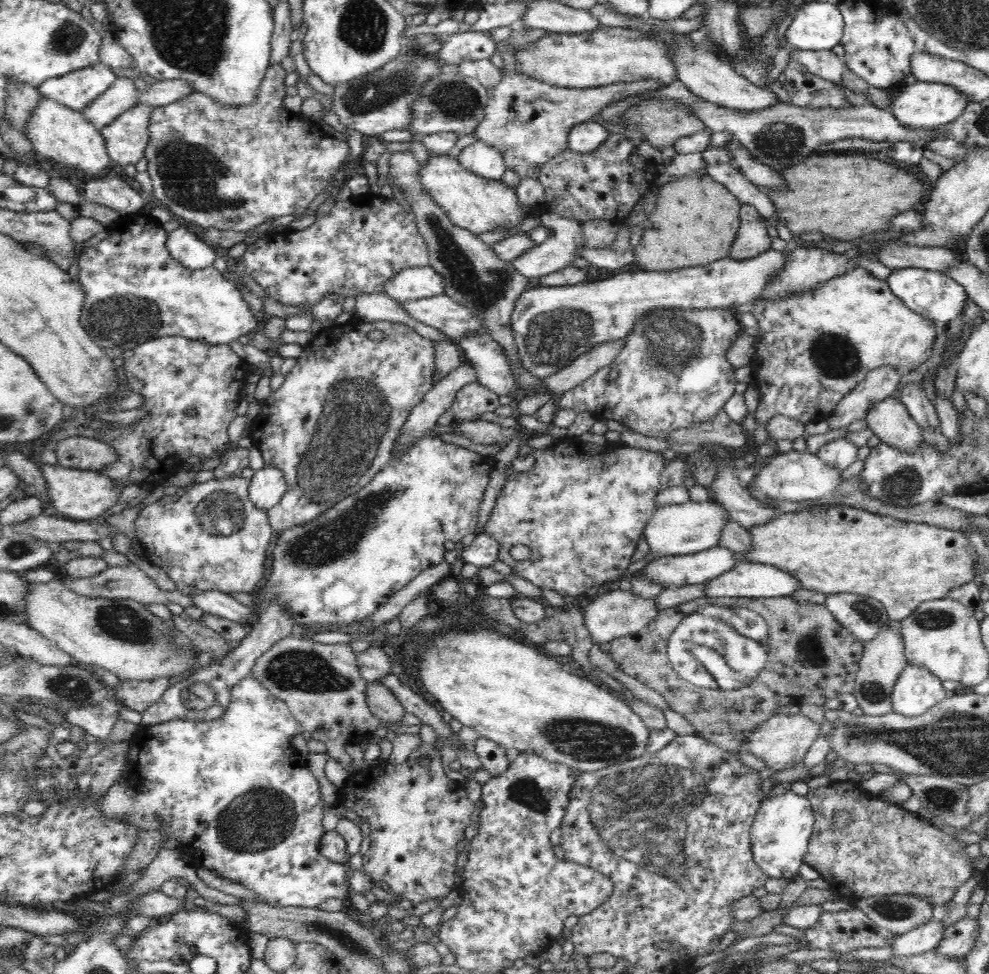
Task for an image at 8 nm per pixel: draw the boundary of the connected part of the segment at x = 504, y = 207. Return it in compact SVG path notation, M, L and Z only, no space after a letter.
M430 153L425 166L419 170L421 188L446 213L446 216L460 228L478 235L500 227L515 229L519 222L530 215L521 209L523 205L516 197L516 188L506 187L500 180L475 175L458 162L457 157Z

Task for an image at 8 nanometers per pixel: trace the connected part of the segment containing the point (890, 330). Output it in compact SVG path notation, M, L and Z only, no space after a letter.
M856 268L842 276L834 276L828 282L824 282L822 286L810 290L810 292L800 292L800 294L790 294L786 298L776 298L776 300L760 299L756 300L752 306L748 307L757 320L759 331L754 337L753 346L755 348L754 357L750 361L751 372L753 373L753 384L759 390L760 398L757 410L755 412L755 422L767 425L767 422L775 414L782 414L788 418L793 418L798 422L808 423L810 421L821 421L827 419L834 410L834 407L854 388L868 372L880 366L893 366L900 370L906 368L908 371L918 368L920 364L924 364L930 356L932 356L932 346L936 335L940 331L939 325L932 319L926 318L906 306L894 293L890 290L889 284L885 280L874 277L872 272L868 272L866 268Z

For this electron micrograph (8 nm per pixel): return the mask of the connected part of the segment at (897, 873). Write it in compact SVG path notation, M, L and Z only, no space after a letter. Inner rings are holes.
M850 779L810 789L806 797L811 802L815 823L803 862L817 870L821 878L829 883L831 894L854 901L872 896L911 894L925 898L936 906L950 902L958 888L973 876L973 858L966 853L966 843L952 839L931 825L930 821L920 819L917 813L904 810L878 794L862 791ZM842 809L852 815L852 820L848 826L837 828L833 826L833 816Z

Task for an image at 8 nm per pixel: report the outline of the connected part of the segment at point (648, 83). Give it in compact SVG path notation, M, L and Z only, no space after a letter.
M504 68L501 73L502 80L500 80L498 86L494 86L494 88L490 88L487 91L484 120L477 127L474 135L476 135L478 141L484 141L487 145L496 148L503 156L507 168L513 170L520 178L539 178L541 167L546 162L550 162L561 150L568 149L568 134L570 134L572 126L582 124L582 122L593 121L593 117L600 114L602 108L610 106L616 100L624 100L624 98L636 96L636 94L644 91L653 91L664 85L650 78L650 80L642 80L630 84L616 83L585 89L566 88L555 87L518 72L510 73Z

